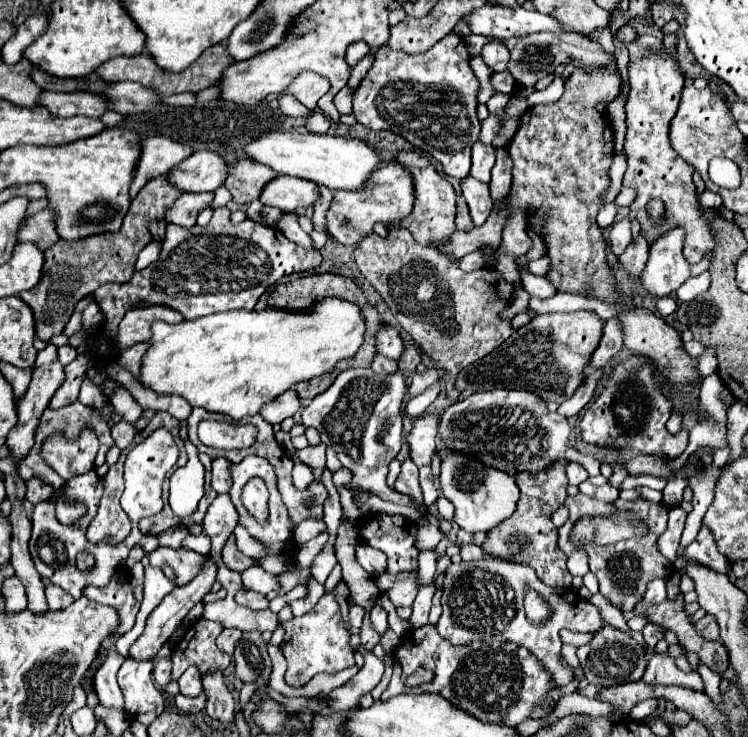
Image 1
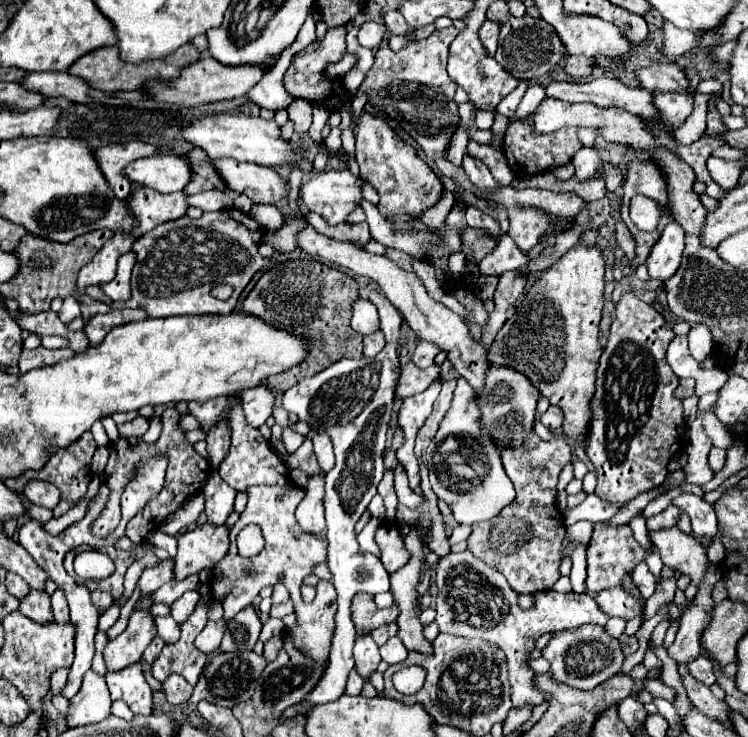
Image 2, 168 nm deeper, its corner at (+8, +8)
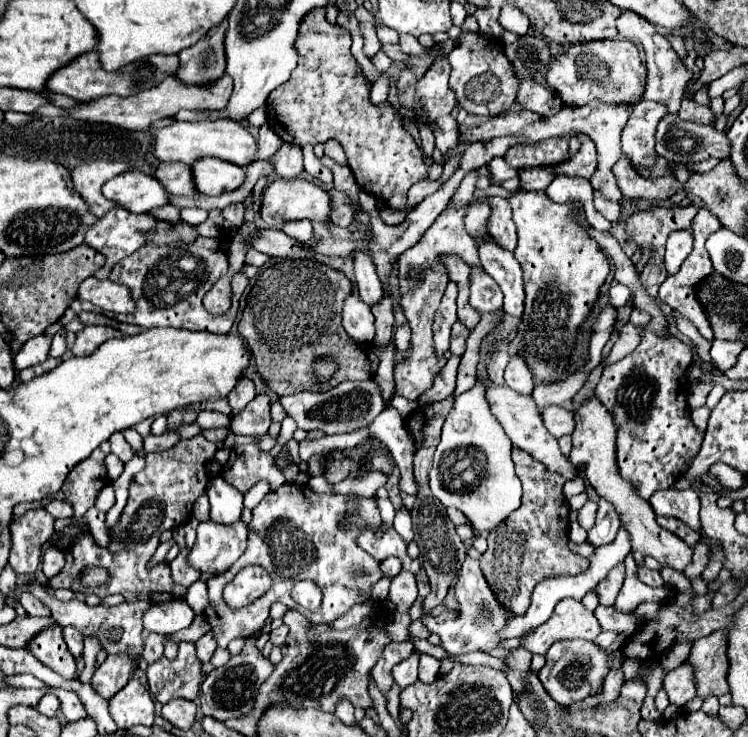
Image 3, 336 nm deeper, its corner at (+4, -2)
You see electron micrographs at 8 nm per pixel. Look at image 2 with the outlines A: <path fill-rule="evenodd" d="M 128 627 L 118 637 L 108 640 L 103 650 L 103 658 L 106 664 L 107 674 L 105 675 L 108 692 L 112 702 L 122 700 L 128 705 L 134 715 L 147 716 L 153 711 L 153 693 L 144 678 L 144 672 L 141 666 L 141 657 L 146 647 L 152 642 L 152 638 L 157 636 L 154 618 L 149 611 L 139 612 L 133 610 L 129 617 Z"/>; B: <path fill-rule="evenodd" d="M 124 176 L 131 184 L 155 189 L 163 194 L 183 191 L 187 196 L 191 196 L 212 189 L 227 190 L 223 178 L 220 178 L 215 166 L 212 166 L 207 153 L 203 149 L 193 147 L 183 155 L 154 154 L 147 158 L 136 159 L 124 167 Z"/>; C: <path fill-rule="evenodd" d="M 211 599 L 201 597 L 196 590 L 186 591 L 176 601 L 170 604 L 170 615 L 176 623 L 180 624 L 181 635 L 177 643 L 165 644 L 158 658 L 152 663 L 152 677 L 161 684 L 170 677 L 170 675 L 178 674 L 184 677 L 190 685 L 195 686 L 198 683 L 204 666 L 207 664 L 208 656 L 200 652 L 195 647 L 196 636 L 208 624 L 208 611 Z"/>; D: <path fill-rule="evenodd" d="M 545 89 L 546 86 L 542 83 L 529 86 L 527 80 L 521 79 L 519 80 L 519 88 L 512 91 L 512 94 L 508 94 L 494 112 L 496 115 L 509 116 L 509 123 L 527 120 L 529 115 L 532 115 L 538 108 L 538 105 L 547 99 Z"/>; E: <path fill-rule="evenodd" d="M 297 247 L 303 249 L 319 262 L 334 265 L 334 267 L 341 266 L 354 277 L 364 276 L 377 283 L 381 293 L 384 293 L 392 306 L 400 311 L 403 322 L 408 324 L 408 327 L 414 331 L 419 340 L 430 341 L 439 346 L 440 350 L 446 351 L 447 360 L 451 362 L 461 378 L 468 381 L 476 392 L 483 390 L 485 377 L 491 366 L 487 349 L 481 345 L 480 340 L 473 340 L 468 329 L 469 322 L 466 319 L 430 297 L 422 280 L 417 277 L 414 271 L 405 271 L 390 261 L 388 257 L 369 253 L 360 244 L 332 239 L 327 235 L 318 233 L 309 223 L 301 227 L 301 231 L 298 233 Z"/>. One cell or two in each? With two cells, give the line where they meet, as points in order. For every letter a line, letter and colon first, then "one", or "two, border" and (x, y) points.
A: two, border (140, 662), (134, 662), (119, 670), (107, 673)
B: two, border (181, 155), (190, 163), (191, 170), (190, 179), (183, 187), (183, 190)
C: two, border (201, 597), (191, 614), (180, 624)
D: two, border (528, 85), (515, 111), (509, 116)
E: one

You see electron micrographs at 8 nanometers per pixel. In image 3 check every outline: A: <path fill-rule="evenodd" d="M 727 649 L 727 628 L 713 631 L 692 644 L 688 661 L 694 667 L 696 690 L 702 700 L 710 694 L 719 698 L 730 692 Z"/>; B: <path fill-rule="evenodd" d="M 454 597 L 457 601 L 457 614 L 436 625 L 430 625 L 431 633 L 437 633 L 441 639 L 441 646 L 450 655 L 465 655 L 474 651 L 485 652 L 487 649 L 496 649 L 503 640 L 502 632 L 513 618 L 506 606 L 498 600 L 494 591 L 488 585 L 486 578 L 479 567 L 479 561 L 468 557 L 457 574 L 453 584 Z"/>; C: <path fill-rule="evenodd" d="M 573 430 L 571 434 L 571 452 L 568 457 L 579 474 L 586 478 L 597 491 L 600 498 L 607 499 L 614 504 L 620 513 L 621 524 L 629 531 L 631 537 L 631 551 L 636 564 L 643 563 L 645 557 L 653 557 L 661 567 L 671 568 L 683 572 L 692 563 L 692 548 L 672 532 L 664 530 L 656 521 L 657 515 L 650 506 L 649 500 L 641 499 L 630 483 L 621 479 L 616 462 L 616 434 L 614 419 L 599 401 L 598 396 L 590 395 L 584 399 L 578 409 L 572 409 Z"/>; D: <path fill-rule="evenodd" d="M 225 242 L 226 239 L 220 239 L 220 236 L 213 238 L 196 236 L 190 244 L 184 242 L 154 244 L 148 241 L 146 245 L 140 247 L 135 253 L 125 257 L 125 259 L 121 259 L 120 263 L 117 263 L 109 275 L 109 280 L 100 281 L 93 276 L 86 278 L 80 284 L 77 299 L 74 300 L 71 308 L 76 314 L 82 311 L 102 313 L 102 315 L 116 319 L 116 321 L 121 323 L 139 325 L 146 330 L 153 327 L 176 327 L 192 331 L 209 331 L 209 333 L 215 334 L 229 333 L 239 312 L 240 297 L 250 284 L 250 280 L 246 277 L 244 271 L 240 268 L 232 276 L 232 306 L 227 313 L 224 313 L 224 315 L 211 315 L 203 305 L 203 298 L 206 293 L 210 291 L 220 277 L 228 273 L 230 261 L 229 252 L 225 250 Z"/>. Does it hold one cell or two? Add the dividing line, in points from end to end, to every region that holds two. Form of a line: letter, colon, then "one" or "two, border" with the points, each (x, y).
A: one
B: one
C: one
D: two, border (109, 280), (129, 289), (135, 303), (131, 312), (103, 310), (83, 298), (77, 298)

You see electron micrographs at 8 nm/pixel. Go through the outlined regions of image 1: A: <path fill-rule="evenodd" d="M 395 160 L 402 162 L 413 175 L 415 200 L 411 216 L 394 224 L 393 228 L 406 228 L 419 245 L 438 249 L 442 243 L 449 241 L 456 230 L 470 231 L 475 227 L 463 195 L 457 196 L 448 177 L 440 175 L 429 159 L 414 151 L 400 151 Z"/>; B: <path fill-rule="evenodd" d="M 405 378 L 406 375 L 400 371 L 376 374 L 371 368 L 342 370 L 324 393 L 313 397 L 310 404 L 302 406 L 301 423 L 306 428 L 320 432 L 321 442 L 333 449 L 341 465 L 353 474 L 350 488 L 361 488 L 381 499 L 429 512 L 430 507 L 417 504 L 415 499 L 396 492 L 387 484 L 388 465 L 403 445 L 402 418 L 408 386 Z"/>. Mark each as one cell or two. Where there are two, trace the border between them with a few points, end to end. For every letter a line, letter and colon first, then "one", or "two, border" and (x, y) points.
A: two, border (457, 196), (454, 216), (454, 223), (457, 229)
B: one

